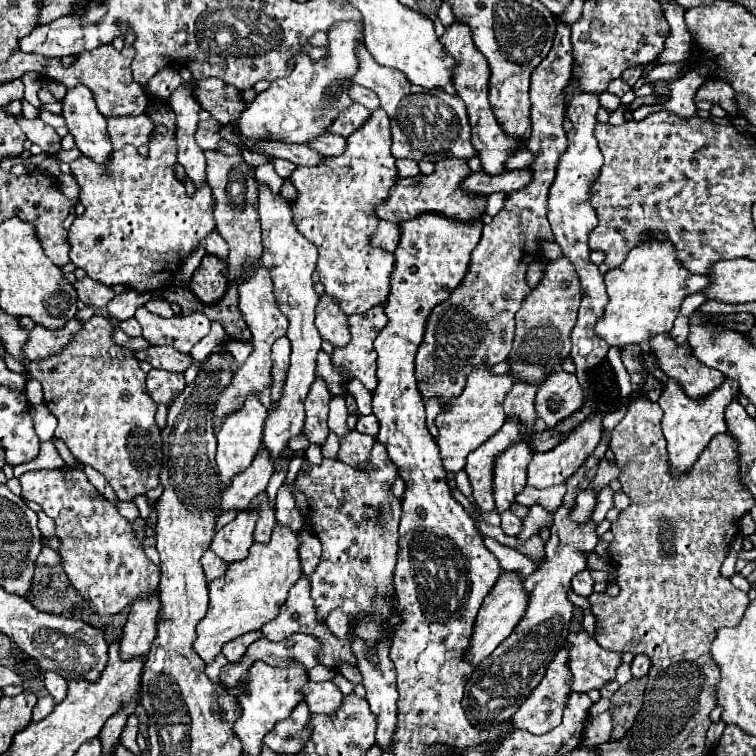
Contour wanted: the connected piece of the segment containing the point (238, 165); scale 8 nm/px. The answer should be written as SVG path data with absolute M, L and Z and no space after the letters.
M205 151L207 157L207 183L213 189L215 199L215 221L219 235L229 245L229 283L241 275L247 261L257 261L261 257L261 225L257 213L257 181L253 169L243 161L241 155L223 155L219 151Z

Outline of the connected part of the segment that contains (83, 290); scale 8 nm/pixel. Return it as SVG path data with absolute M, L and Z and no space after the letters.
M89 277L81 279L81 281L75 281L73 283L75 291L77 291L77 297L85 303L85 305L91 305L95 309L101 309L101 307L107 307L107 303L115 297L115 291L99 281L93 281Z

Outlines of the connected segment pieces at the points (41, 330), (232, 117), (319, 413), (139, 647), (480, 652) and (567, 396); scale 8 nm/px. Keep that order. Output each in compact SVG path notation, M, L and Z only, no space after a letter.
M73 317L71 321L67 321L67 325L59 331L49 331L41 325L33 327L29 331L29 337L23 345L23 359L25 361L39 361L39 359L47 359L53 355L59 355L63 347L67 347L71 343L71 337L83 327L83 323Z
M201 79L195 93L201 107L223 125L235 125L239 121L239 113L247 107L241 91L219 79Z
M321 377L315 379L315 383L311 385L311 391L305 399L305 427L303 427L303 435L307 437L309 443L315 445L325 445L327 435L329 435L329 427L327 427L327 413L329 413L329 389L325 385L325 381Z
M159 597L139 599L131 605L127 623L123 627L123 635L119 641L119 657L123 661L135 657L147 657L151 651L151 643L157 635L157 617L159 617Z
M505 571L499 581L495 583L493 591L485 597L483 607L479 609L477 623L475 623L475 633L471 637L471 647L467 651L467 661L473 663L475 667L493 653L493 649L513 633L517 621L523 617L523 609L527 609L527 593L523 593L523 579L517 571Z
M553 373L539 387L535 397L537 415L547 423L547 427L555 427L559 421L579 411L583 405L583 389L579 381L571 373Z

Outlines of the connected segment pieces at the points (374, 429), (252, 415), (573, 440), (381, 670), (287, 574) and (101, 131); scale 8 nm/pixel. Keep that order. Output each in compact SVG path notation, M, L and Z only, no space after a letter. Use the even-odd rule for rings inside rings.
M359 415L359 421L357 421L357 427L355 429L359 433L367 433L371 437L377 437L377 433L379 433L379 421L377 421L375 415L367 415L367 417Z
M251 395L247 397L243 409L229 415L223 421L221 429L217 431L217 467L219 467L219 477L225 487L231 483L231 477L235 477L237 473L245 471L251 465L263 441L263 417L267 417L267 409L259 403L257 395Z
M595 413L595 415L589 415L583 423L579 423L557 447L553 447L551 451L545 451L545 453L533 453L533 459L531 459L531 465L529 465L529 477L527 477L527 485L529 487L537 487L537 489L543 489L543 487L553 487L553 485L561 485L565 483L585 461L587 457L595 451L601 435L603 435L603 415Z
M353 639L353 653L355 657L359 657L359 671L363 675L363 687L367 689L367 703L371 707L371 713L377 717L377 745L383 749L383 751L391 751L391 737L395 733L395 725L397 725L397 687L395 687L395 667L391 665L391 659L389 659L389 645L391 641L385 639L381 641L375 651L377 651L377 657L379 657L379 665L373 665L365 659L367 655L367 645L361 641L361 639Z
M275 523L269 543L253 543L245 561L233 563L223 577L209 583L209 609L205 619L197 625L197 639L193 645L195 653L205 663L211 663L227 641L259 631L279 613L279 605L285 603L289 589L303 575L297 553L299 545L301 541L297 531Z
M77 85L67 91L61 105L67 129L75 137L77 149L95 163L107 163L113 145L107 137L107 121L97 111L91 91L85 85Z

